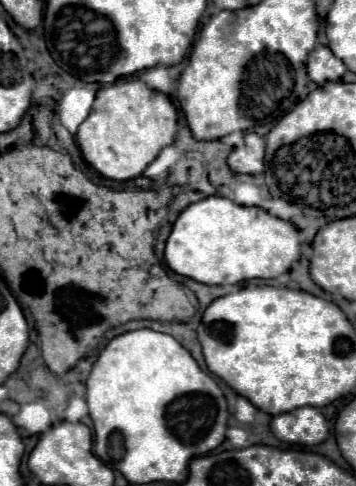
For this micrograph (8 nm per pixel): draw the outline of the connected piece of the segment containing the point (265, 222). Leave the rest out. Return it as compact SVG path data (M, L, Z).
M222 196L190 204L166 240L166 264L202 284L238 284L250 278L276 278L300 258L298 228L256 206L240 206Z

